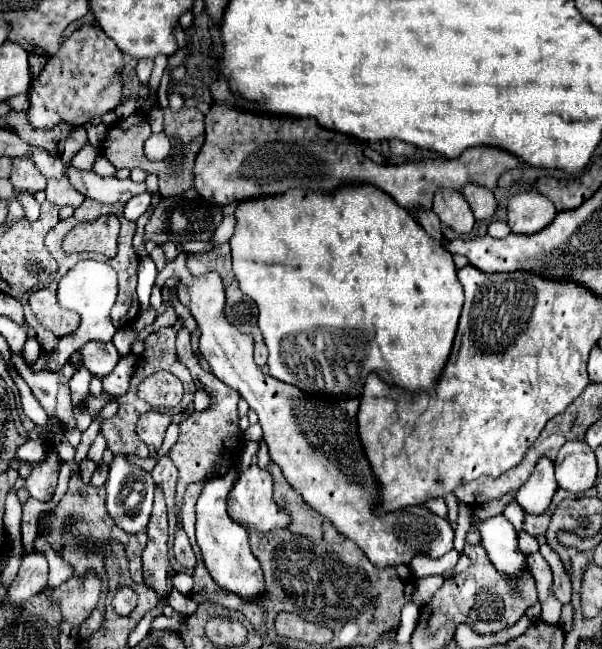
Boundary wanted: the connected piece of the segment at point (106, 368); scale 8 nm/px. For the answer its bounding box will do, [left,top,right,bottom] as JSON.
[80,342,120,378]

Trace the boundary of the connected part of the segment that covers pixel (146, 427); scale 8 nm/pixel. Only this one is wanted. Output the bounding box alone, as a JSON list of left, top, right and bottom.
[136,412,170,456]

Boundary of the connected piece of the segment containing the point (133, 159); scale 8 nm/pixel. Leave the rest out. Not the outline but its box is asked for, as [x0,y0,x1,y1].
[104,116,170,182]

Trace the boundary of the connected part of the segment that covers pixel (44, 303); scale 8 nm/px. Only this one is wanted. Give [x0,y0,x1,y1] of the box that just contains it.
[30,290,72,336]

